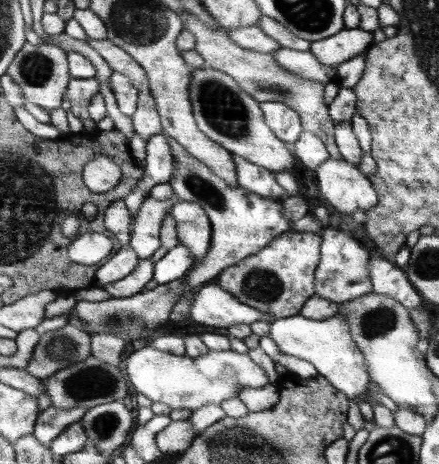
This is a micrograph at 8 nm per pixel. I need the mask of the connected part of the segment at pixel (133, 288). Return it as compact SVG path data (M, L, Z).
M150 258L140 259L137 268L127 274L125 278L105 284L105 289L113 297L132 297L134 294L141 293L147 283L154 278L154 264Z

